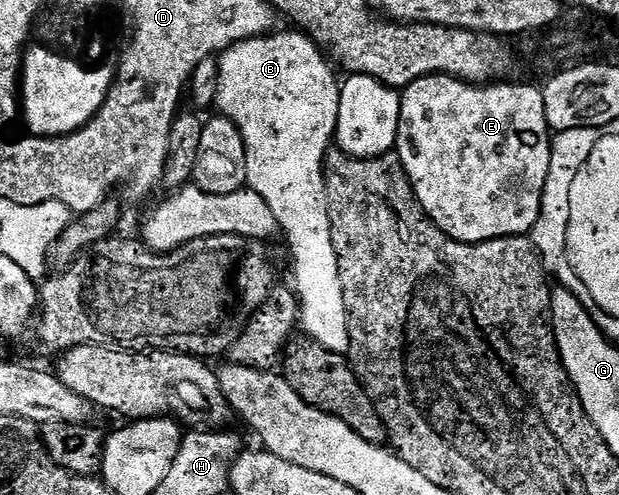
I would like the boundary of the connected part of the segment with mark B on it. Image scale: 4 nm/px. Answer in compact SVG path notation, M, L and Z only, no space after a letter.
M280 30L272 31L266 36L254 36L251 40L243 40L239 44L235 44L232 48L228 48L226 52L222 53L218 57L219 61L219 81L217 82L217 98L214 102L214 107L217 109L218 115L224 116L226 120L232 120L237 127L241 130L241 138L245 142L245 154L247 155L247 183L246 187L252 192L256 192L261 198L265 198L265 202L269 206L269 210L273 210L275 215L276 225L287 235L287 240L291 243L291 250L295 254L295 284L294 287L297 289L297 295L299 298L299 306L301 309L301 324L305 329L307 327L306 335L310 339L315 340L321 346L325 346L331 352L338 352L340 354L350 353L351 350L351 339L349 338L349 326L347 325L347 311L345 310L345 298L341 294L341 278L339 277L339 267L337 266L337 254L333 250L333 238L331 237L331 223L329 222L329 214L327 213L327 191L325 190L325 178L323 177L323 161L327 159L327 154L329 151L329 145L327 145L327 140L329 144L329 116L327 120L327 64L329 65L329 60L326 55L321 51L318 44L311 39L310 36L304 34L299 30L291 30L295 32L279 32Z

